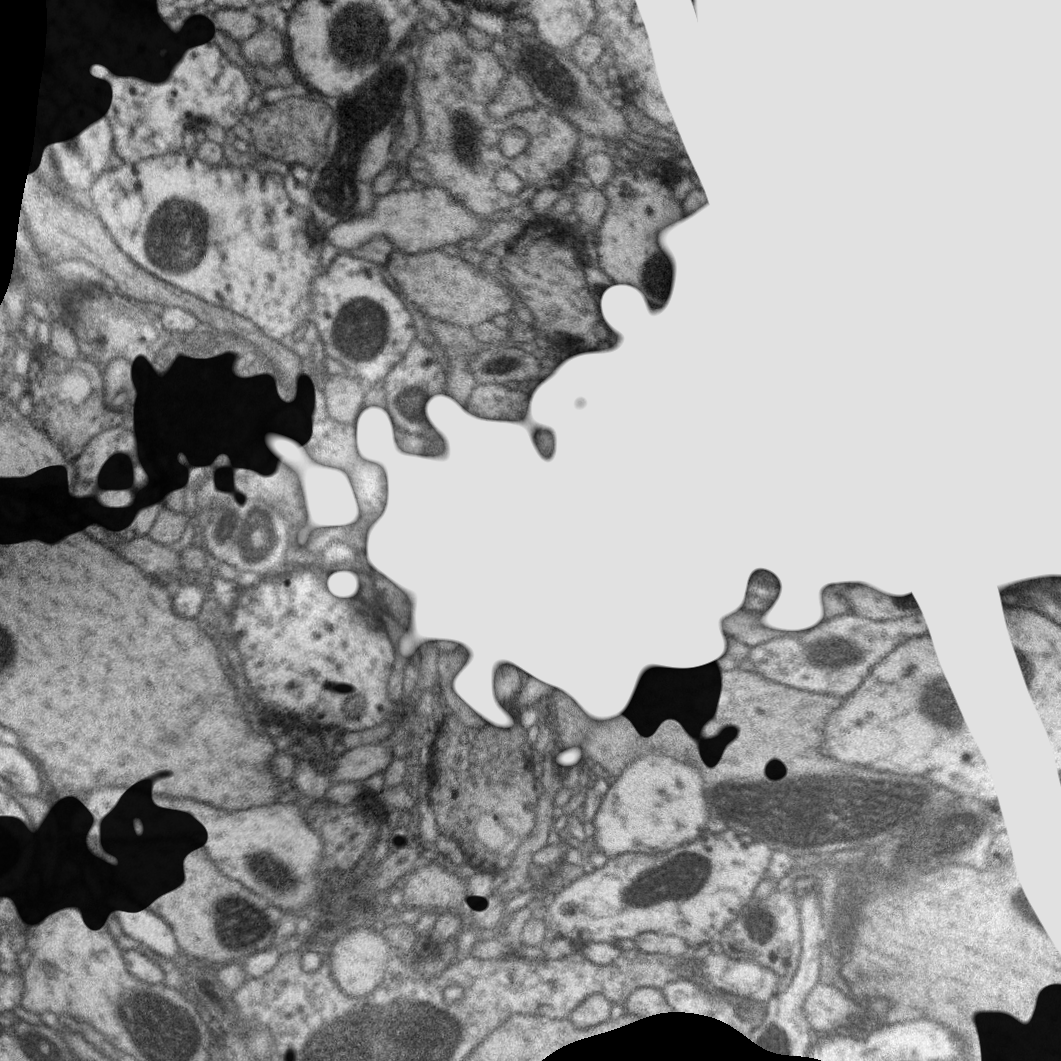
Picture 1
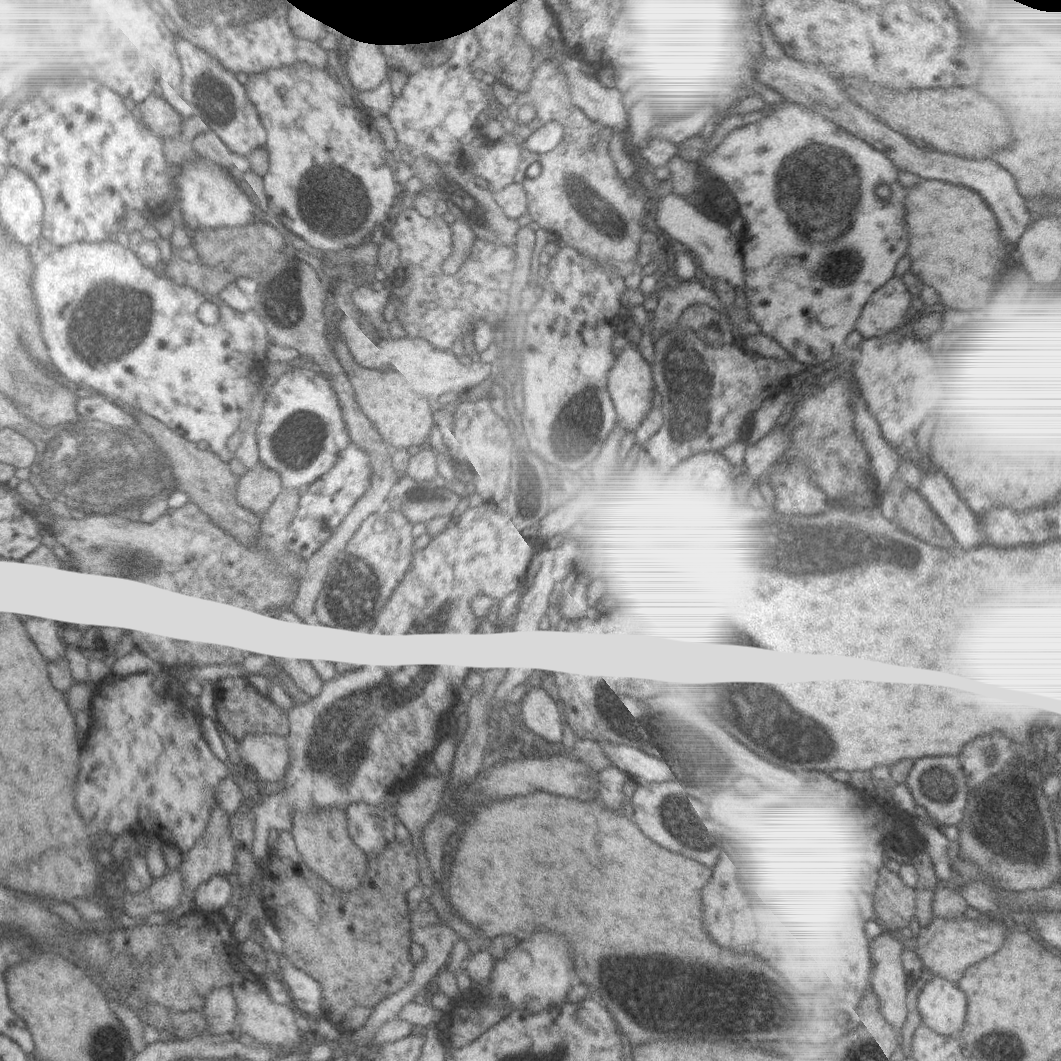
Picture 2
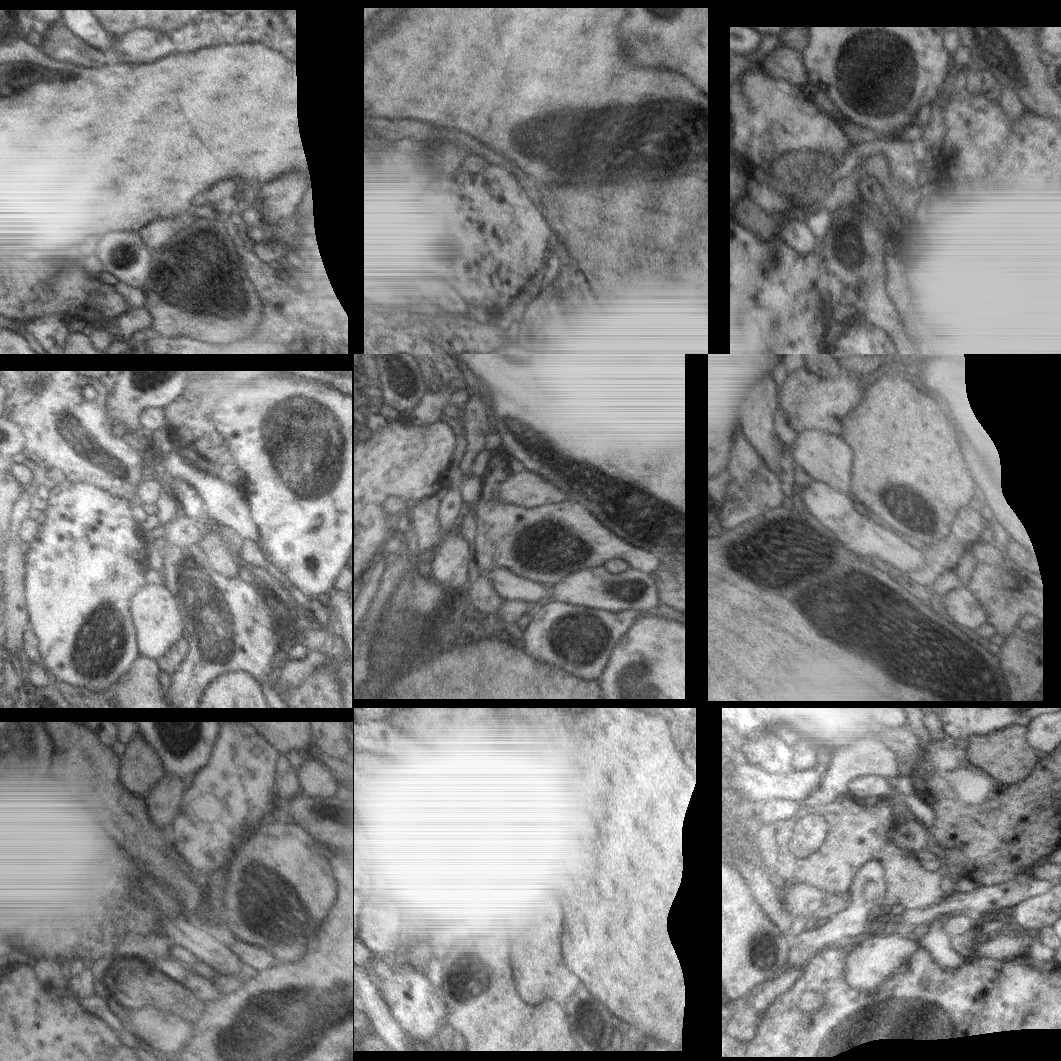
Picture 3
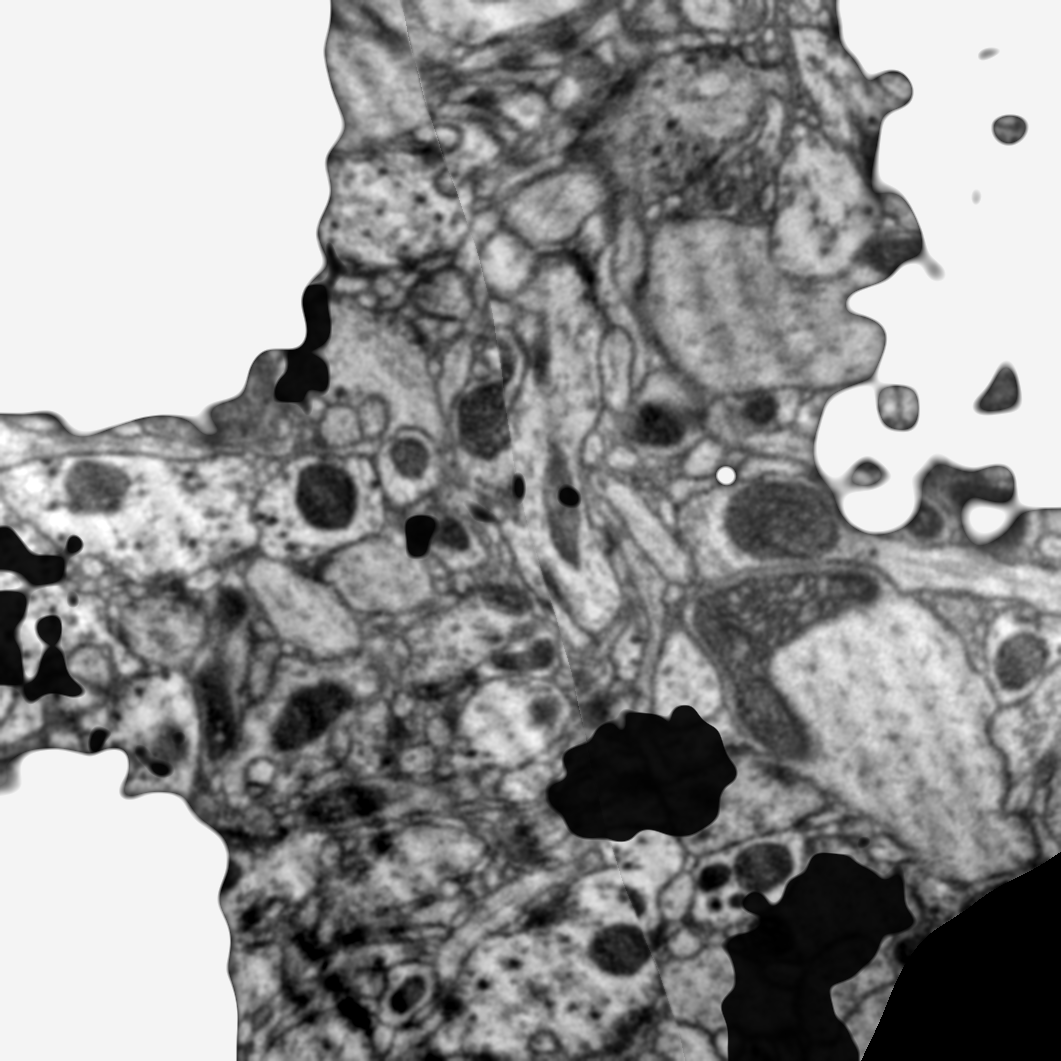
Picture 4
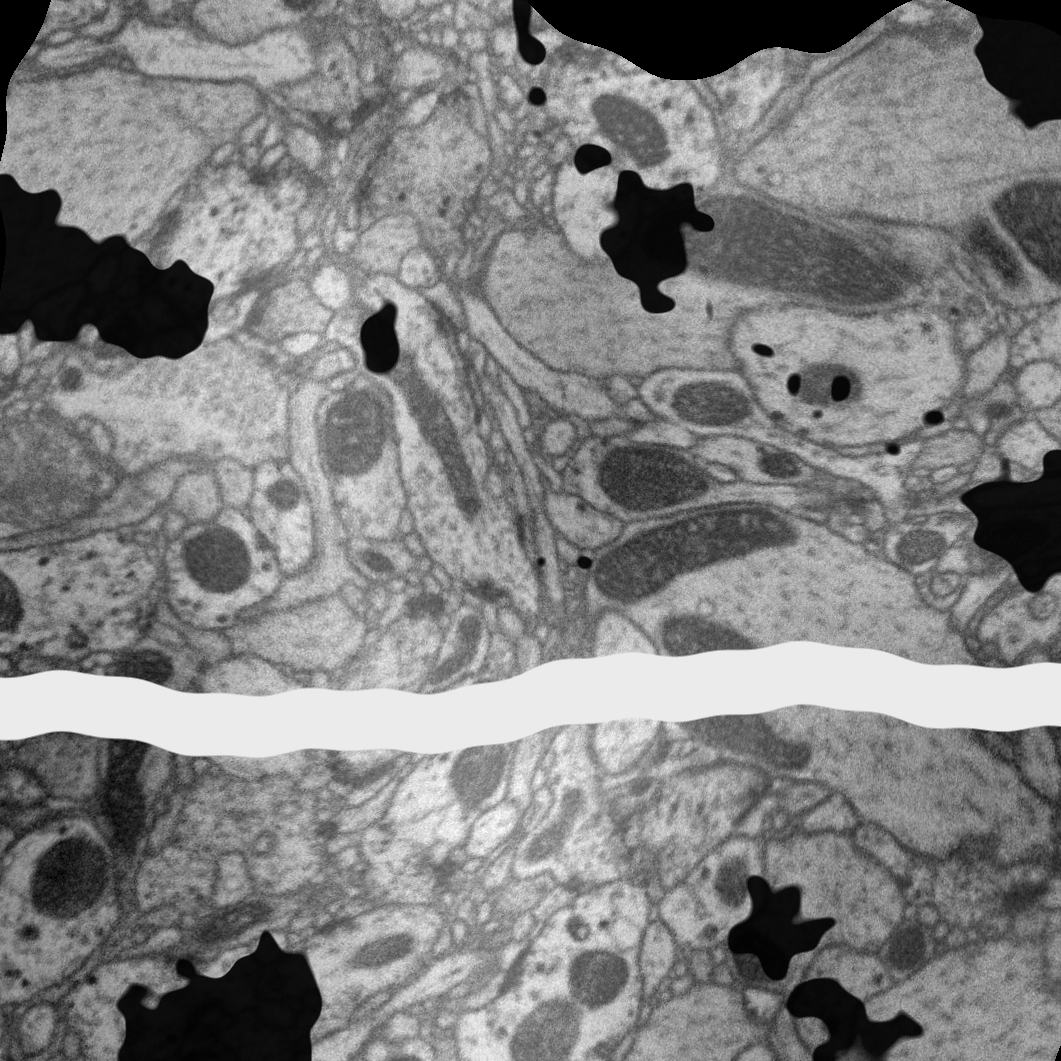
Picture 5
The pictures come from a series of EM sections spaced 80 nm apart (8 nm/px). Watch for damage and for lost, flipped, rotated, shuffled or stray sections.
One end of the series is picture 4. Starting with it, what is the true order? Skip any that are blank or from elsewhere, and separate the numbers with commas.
4, 1, 5, 2, 3

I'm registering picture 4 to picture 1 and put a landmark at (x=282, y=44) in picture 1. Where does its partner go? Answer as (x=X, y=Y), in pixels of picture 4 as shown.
(x=105, y=693)

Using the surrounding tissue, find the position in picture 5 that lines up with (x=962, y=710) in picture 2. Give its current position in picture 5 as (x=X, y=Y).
(x=899, y=606)

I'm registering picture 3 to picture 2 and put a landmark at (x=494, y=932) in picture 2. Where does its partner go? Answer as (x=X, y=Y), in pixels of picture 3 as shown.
(x=393, y=119)

